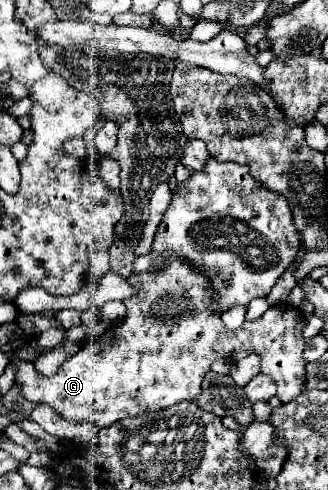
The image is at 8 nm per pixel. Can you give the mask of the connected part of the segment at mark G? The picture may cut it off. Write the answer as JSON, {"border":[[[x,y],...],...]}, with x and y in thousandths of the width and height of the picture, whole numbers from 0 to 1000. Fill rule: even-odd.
{"border":[[[540,524],[515,529],[503,549],[442,553],[393,565],[393,578],[412,582],[424,598],[381,610],[381,627],[387,627],[381,651],[332,667],[296,696],[247,708],[247,716],[216,733],[204,733],[168,765],[137,769],[101,749],[101,741],[88,737],[58,741],[52,778],[70,782],[76,814],[101,822],[155,827],[210,863],[271,859],[302,871],[332,871],[351,859],[381,851],[509,835],[558,814],[582,818],[613,794],[613,769],[637,757],[655,733],[686,729],[698,737],[729,737],[759,724],[796,729],[796,761],[838,778],[845,814],[857,822],[881,822],[930,798],[930,733],[924,733],[930,647],[905,627],[881,618],[820,627],[796,651],[771,659],[741,659],[723,676],[698,676],[680,663],[674,647],[643,643],[643,635],[625,622],[625,610],[643,602],[643,586],[625,561],[540,533]]]}

